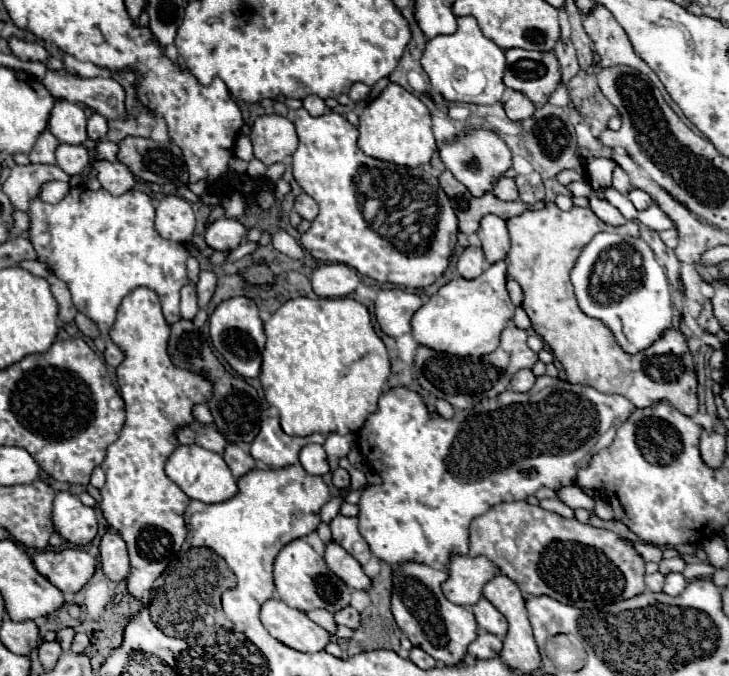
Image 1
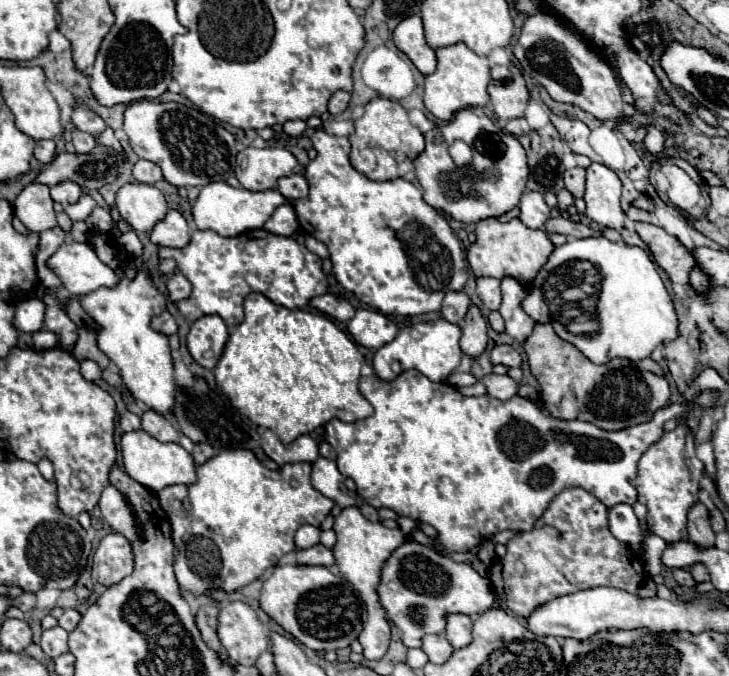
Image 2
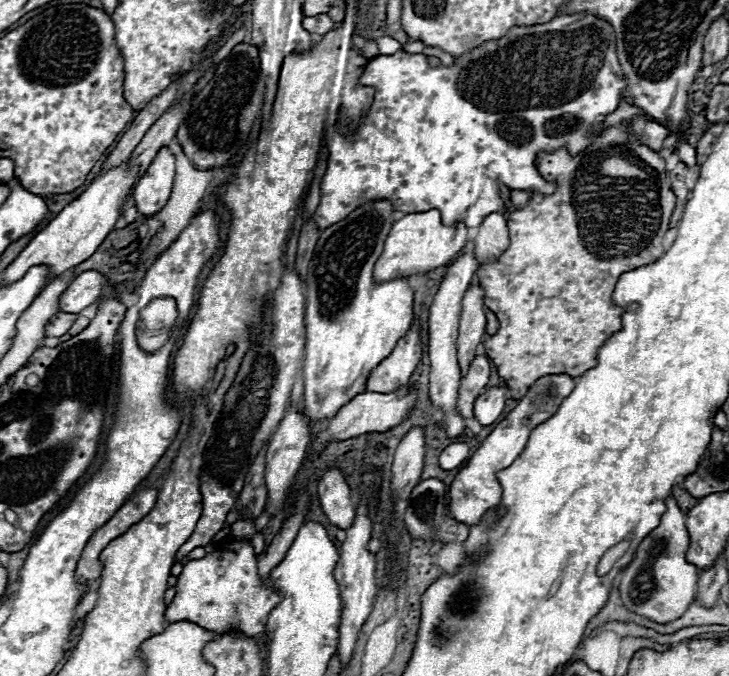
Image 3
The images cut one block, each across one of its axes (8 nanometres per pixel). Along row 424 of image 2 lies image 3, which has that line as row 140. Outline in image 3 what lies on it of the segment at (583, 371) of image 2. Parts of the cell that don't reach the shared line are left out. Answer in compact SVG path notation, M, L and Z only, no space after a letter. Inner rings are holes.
M620 100L620 106L616 112L612 112L608 118L606 118L606 124L604 124L604 130L602 130L602 136L598 136L594 140L594 144L582 154L582 156L570 156L566 150L556 150L552 154L542 154L538 156L536 160L536 168L540 172L540 176L548 182L556 182L558 188L552 196L540 196L540 194L532 194L530 196L530 202L522 208L522 210L514 210L510 220L508 220L508 230L510 230L510 246L508 250L494 262L494 264L486 264L478 270L478 280L480 280L480 286L484 288L484 304L496 312L498 316L498 322L500 322L500 330L494 334L494 336L488 336L484 340L484 350L486 354L490 356L490 360L496 364L498 368L498 374L500 378L504 378L504 382L508 384L510 388L510 396L520 400L528 388L534 384L534 380L550 374L550 372L566 372L568 376L582 376L586 370L594 368L596 364L596 352L598 348L614 334L622 328L622 308L614 306L612 304L612 292L614 292L614 286L620 278L620 274L628 272L628 270L634 270L634 268L640 268L640 266L646 266L654 260L658 260L658 256L662 256L664 248L662 248L662 238L664 234L668 232L670 228L670 218L672 218L672 212L674 212L674 206L676 206L676 196L672 194L670 190L670 178L664 176L664 160L658 156L658 152L638 144L628 132L626 132L626 120L630 120L630 116L636 116L636 114L644 114L640 108L634 108L634 104L630 104L630 100ZM608 158L624 158L626 162L638 166L642 172L644 172L644 178L638 178L638 176L630 176L630 178L616 178L616 176L600 176L600 166L604 160Z

